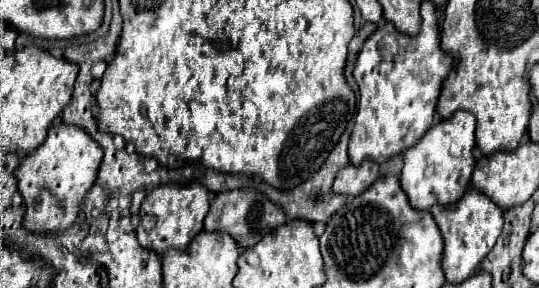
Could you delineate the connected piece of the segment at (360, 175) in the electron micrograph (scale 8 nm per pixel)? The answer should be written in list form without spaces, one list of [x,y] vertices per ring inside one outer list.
[[[364,160],[360,166],[348,164],[342,168],[334,180],[334,192],[346,196],[358,196],[368,190],[380,176],[380,166],[372,160]]]

